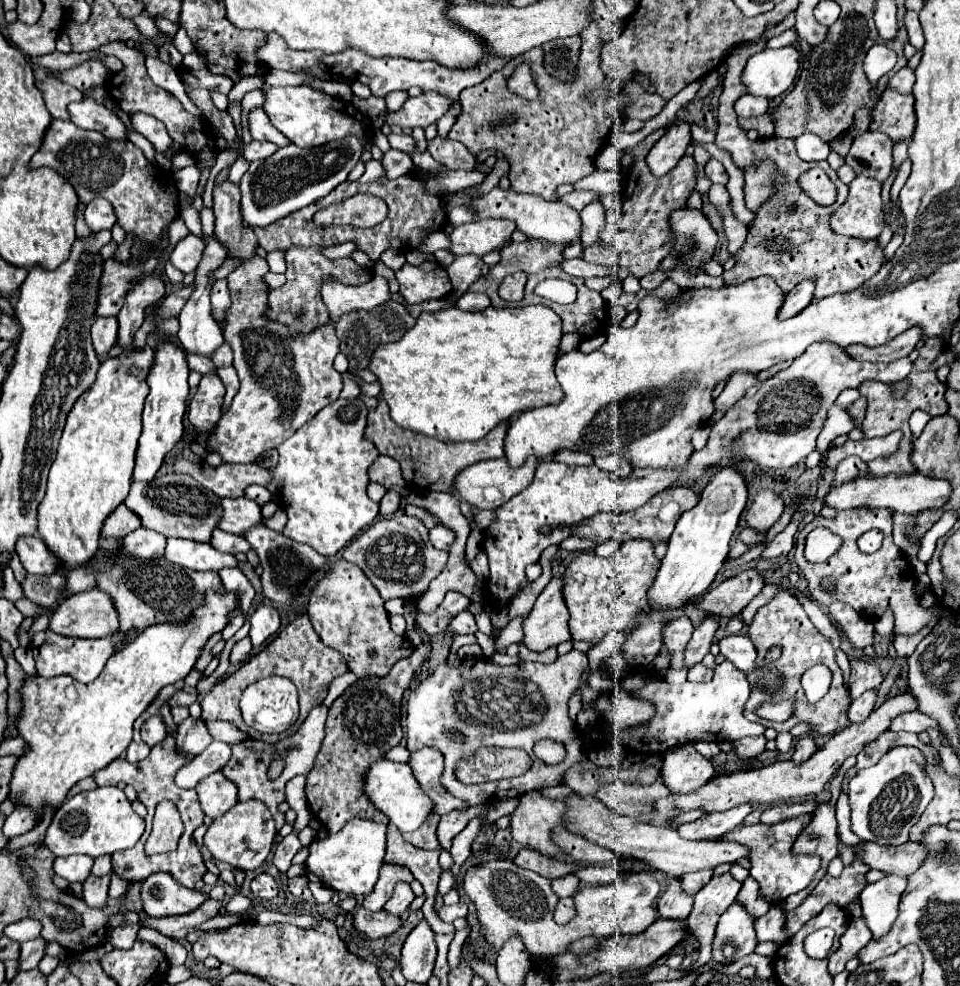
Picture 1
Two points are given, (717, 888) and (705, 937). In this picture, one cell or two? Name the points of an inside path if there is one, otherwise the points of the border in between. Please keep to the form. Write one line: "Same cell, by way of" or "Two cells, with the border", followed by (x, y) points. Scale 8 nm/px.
Same cell, by way of (711, 913)

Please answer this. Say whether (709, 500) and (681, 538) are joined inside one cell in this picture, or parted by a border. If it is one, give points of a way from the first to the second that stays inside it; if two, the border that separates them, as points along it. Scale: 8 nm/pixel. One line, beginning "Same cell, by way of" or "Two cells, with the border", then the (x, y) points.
Same cell, by way of (696, 521)

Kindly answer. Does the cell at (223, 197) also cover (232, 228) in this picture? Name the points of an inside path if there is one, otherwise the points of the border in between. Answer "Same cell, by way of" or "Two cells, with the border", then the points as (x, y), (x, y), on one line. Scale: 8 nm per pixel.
Same cell, by way of (230, 221)

